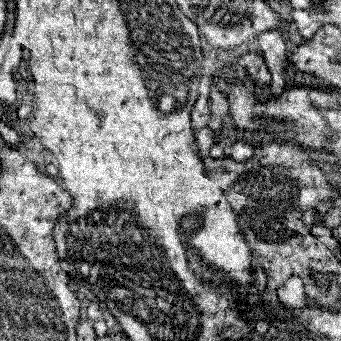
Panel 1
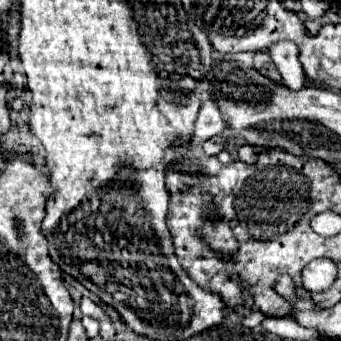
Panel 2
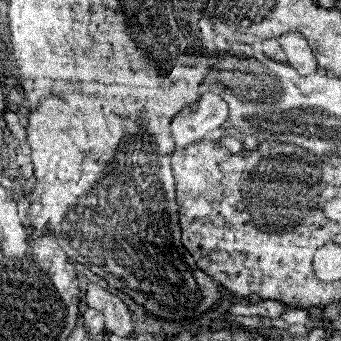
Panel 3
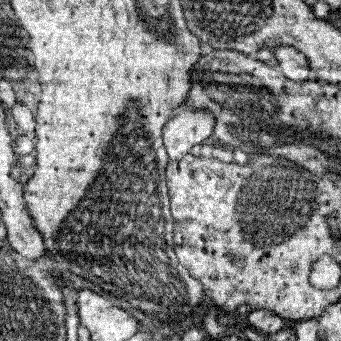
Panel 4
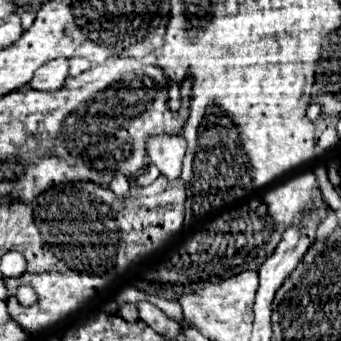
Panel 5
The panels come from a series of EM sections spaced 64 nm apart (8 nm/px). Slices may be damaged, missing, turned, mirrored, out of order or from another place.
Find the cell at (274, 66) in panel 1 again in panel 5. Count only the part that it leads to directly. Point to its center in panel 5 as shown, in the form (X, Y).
(48, 78)

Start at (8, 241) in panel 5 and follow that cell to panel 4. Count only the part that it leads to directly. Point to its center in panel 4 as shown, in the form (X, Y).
(250, 233)

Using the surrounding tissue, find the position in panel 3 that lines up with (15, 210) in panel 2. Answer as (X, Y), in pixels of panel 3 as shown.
(7, 221)

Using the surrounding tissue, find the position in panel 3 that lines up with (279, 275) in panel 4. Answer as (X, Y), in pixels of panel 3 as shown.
(287, 264)

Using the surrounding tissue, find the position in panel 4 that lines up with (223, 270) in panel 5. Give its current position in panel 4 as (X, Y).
(109, 284)

